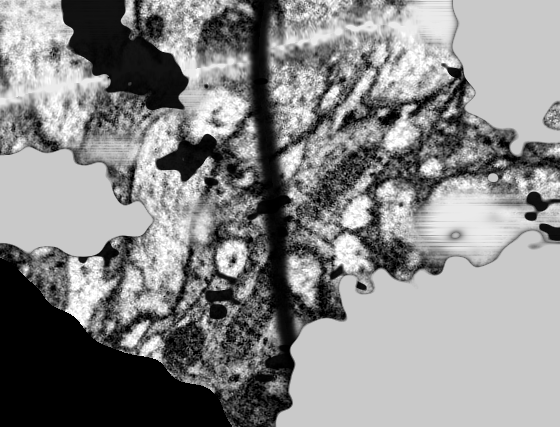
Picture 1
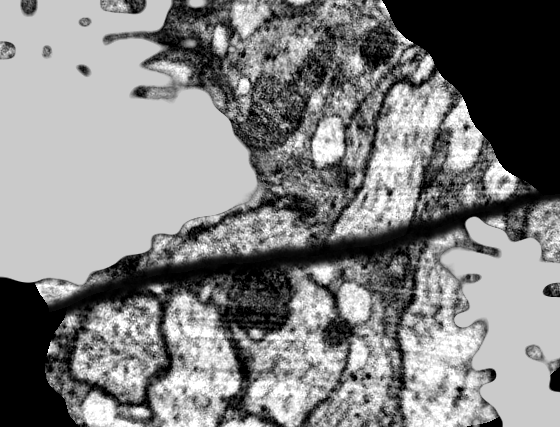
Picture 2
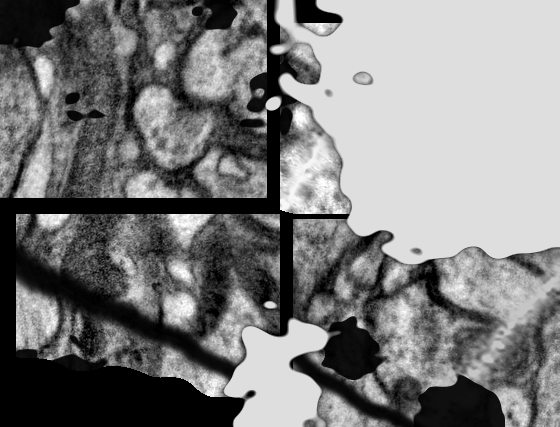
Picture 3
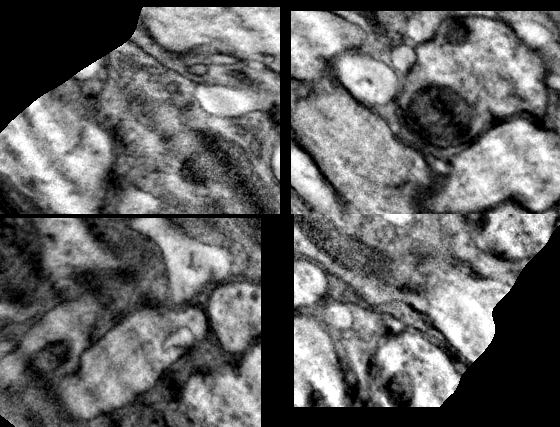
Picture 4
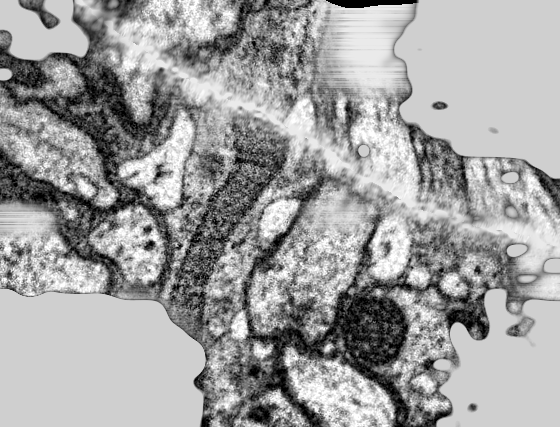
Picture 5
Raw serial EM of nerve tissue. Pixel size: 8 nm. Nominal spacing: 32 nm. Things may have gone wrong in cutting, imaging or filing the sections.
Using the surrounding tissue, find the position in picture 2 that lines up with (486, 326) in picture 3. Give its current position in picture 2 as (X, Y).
(234, 325)

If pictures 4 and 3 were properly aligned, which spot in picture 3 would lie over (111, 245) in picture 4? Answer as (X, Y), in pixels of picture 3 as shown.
(217, 282)

